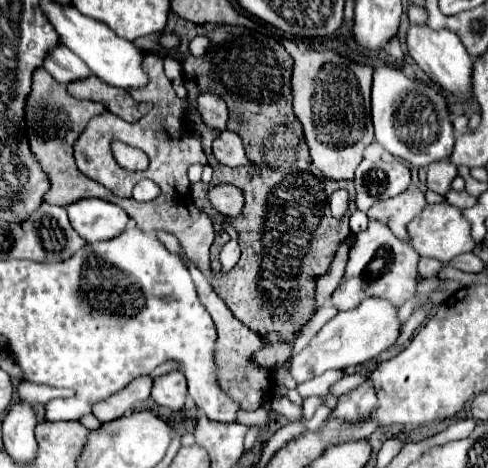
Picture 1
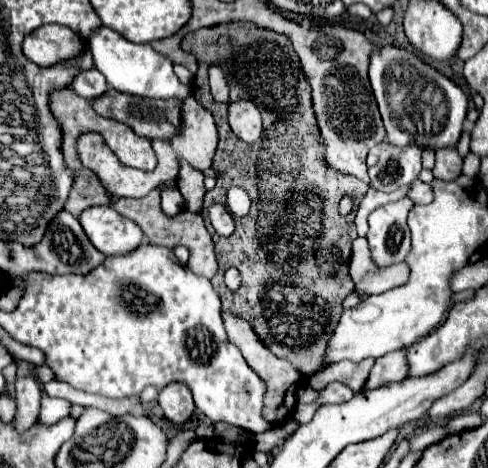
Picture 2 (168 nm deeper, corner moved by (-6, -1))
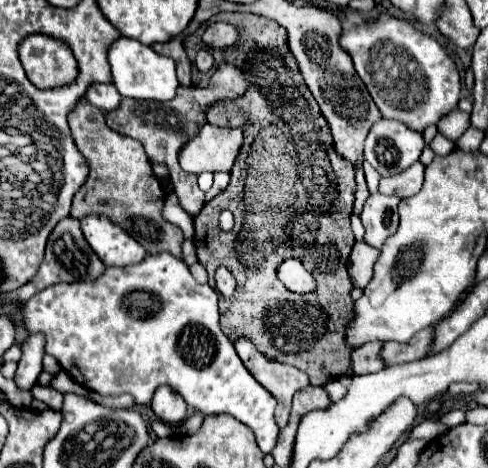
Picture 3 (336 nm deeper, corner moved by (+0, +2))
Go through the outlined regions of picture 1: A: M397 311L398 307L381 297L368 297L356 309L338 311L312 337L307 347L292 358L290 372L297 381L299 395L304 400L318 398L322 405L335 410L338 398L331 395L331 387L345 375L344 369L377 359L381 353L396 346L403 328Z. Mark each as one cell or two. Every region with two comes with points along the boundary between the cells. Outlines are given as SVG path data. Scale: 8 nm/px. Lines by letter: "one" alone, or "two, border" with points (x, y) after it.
A: two, border (343, 370), (325, 370), (298, 384)

